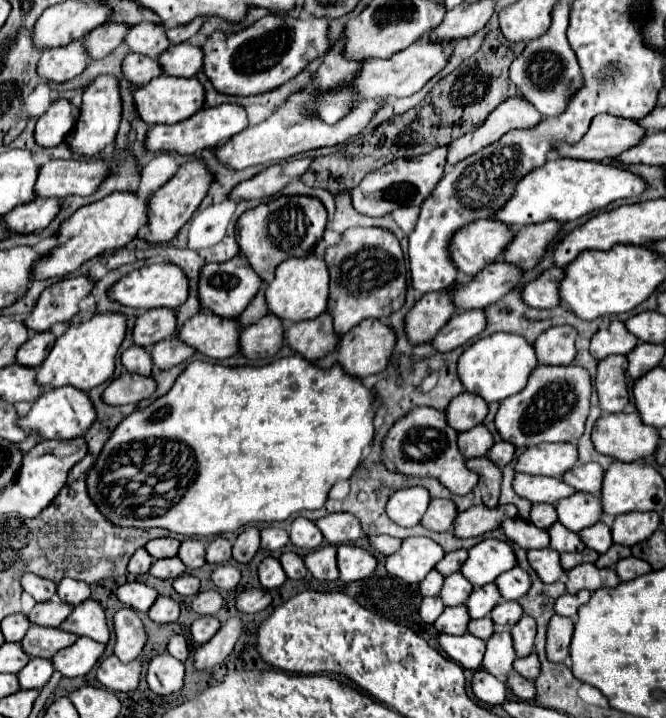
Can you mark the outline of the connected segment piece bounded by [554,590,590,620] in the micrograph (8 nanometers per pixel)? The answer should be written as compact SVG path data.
M582 590L582 592L578 592L576 596L570 596L570 594L564 594L564 596L560 596L558 600L556 600L556 604L554 604L554 610L556 610L556 614L560 614L560 616L566 616L566 618L576 618L576 614L578 614L578 608L582 606L582 604L586 604L590 600L590 592L586 592L586 590Z

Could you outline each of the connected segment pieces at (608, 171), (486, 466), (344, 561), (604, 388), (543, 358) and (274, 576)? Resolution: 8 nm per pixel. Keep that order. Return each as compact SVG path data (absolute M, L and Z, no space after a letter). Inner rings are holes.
M550 156L540 168L534 168L516 184L512 198L490 218L510 228L520 228L546 220L568 222L594 210L602 210L614 200L640 196L644 190L646 184L642 178L614 164L594 164L588 160L578 162L572 158Z
M472 458L472 460L466 460L466 468L470 472L476 472L480 476L480 484L486 486L488 498L484 498L484 504L488 508L498 506L500 480L502 480L502 472L498 470L498 466L490 464L490 460L486 460L486 458Z
M342 544L342 548L336 548L336 560L340 582L344 584L364 580L376 570L376 558L358 546Z
M616 354L608 356L598 362L596 370L596 394L598 404L606 414L622 412L628 404L628 390L626 390L626 358Z
M558 326L558 328L548 328L538 336L534 342L536 358L538 364L548 364L548 366L568 366L574 362L576 356L576 330L570 326Z
M264 558L258 568L258 576L260 576L262 588L266 588L266 590L280 588L286 580L286 574L282 572L282 566L278 564L276 558Z

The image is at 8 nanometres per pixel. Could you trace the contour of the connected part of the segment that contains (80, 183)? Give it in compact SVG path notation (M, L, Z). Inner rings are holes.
M50 160L38 168L36 194L40 198L66 198L70 194L90 196L108 176L114 162L102 160Z

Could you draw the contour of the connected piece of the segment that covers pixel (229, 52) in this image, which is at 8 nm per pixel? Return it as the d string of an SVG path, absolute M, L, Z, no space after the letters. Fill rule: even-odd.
M270 14L264 16L262 20L258 20L254 26L236 32L236 34L222 34L222 32L214 32L204 44L202 44L202 52L204 52L204 74L208 76L208 80L212 82L212 86L220 92L220 94L230 94L230 96L252 96L252 94L262 94L268 90L278 88L280 84L288 82L290 78L294 78L308 62L312 62L318 56L326 54L328 48L328 20L326 18L310 18L310 20L296 20L290 14Z

